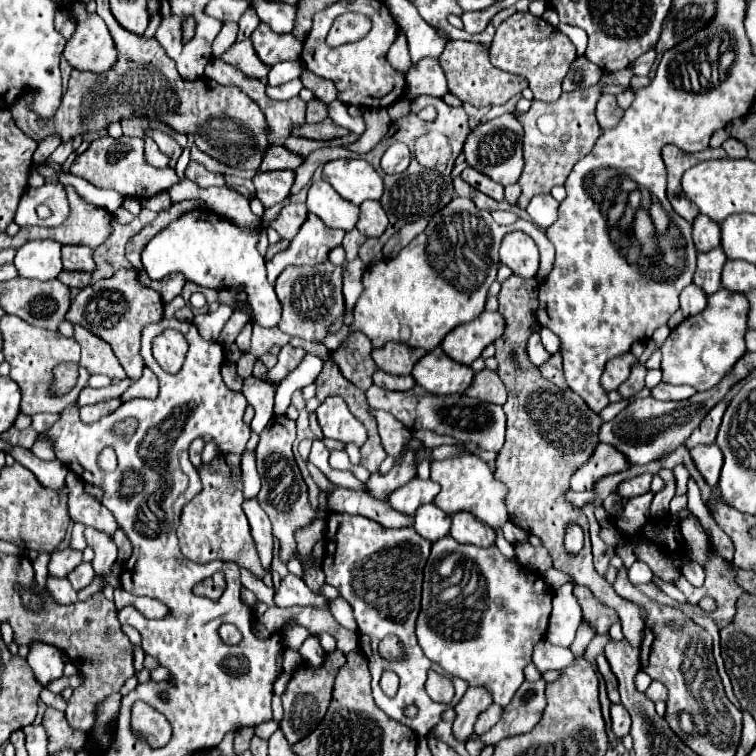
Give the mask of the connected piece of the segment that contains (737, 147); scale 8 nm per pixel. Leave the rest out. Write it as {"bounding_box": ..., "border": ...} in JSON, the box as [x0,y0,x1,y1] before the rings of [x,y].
{"bounding_box":[724,139,746,159],"border":[[[728,139],[724,145],[724,151],[728,153],[728,157],[732,157],[732,159],[744,159],[746,157],[746,145],[744,143],[738,143],[736,139]]]}

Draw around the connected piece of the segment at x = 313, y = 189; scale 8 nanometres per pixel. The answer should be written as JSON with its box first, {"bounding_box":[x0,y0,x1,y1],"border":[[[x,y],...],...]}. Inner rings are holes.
{"bounding_box":[308,181,358,231],"border":[[[316,181],[308,187],[308,211],[318,215],[328,227],[352,231],[358,221],[358,207],[344,201],[326,181]]]}

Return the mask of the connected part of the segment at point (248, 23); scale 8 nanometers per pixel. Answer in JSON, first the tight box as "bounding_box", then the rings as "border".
{"bounding_box":[238,7,260,41],"border":[[[248,7],[248,9],[246,9],[246,13],[244,13],[244,15],[242,15],[242,19],[240,19],[240,33],[238,33],[238,41],[242,41],[242,39],[250,37],[250,33],[252,33],[258,25],[260,25],[260,19],[258,19],[258,15],[256,15],[256,9],[254,9],[254,7]]]}

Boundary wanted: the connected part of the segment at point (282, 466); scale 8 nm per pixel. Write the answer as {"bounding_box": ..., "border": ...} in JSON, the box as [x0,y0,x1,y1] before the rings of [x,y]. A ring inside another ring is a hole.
{"bounding_box":[256,415,326,563],"border":[[[274,415],[266,429],[260,435],[260,443],[256,449],[256,467],[262,479],[262,489],[258,493],[258,503],[266,511],[266,515],[272,521],[272,533],[280,541],[280,557],[286,563],[292,555],[296,555],[296,541],[294,531],[298,527],[308,525],[312,519],[322,517],[326,519],[326,511],[316,511],[308,505],[308,489],[306,483],[298,471],[298,465],[292,455],[290,441],[296,439],[296,423],[284,415]],[[294,425],[294,429],[290,429]]]}

